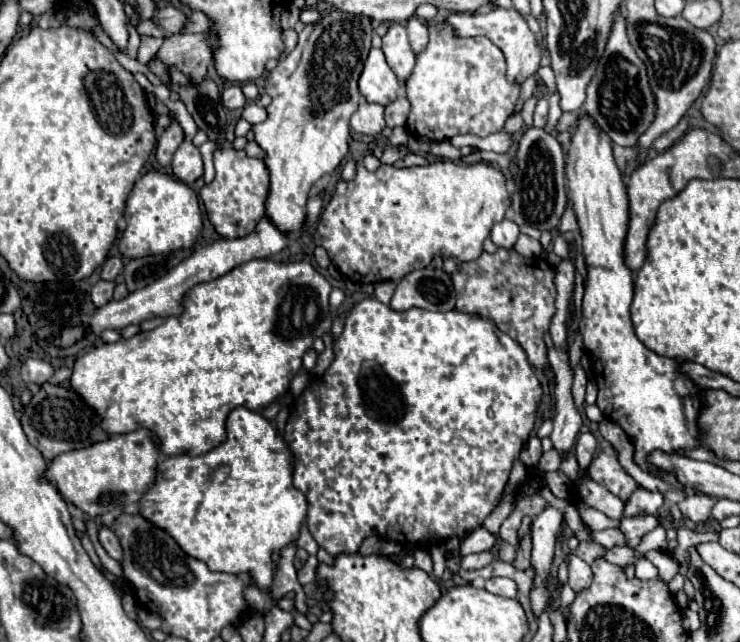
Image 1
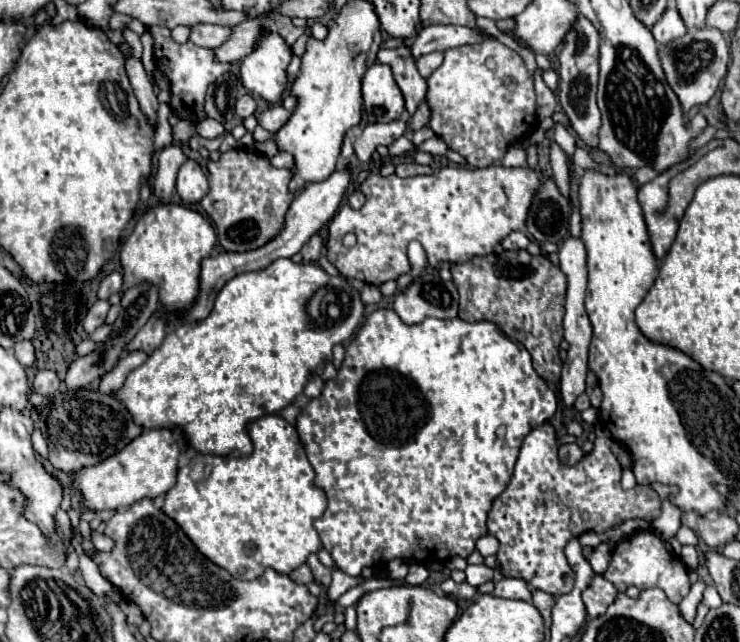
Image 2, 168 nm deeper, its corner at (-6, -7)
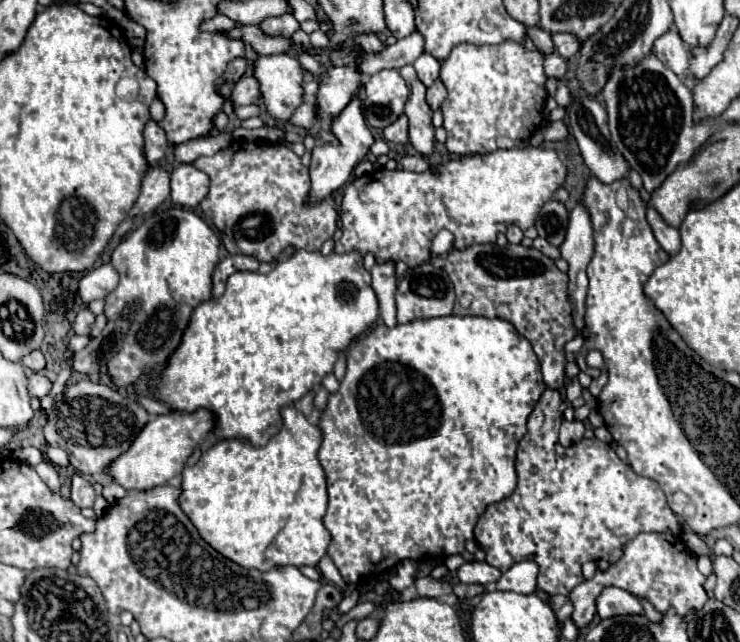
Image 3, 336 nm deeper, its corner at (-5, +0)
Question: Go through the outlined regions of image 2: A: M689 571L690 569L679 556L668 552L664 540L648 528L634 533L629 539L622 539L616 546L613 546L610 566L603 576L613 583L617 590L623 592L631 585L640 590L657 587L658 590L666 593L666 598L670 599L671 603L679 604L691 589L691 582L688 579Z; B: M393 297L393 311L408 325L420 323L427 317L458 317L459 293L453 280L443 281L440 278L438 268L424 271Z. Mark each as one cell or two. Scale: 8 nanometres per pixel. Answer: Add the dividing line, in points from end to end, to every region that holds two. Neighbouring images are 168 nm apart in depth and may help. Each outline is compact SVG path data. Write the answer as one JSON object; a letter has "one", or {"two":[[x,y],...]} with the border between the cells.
{"A":"one","B":"one"}

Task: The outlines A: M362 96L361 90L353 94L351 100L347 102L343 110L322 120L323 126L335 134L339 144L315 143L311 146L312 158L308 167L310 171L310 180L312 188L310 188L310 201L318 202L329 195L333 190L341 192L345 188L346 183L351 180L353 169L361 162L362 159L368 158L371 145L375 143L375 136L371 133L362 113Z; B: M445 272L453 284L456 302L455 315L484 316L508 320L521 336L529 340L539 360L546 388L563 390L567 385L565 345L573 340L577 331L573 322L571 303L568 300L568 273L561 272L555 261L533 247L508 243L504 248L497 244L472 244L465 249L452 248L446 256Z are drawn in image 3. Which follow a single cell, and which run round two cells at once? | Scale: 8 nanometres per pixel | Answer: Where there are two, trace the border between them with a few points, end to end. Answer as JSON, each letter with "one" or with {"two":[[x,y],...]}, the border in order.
{"A":"one","B":"one"}

